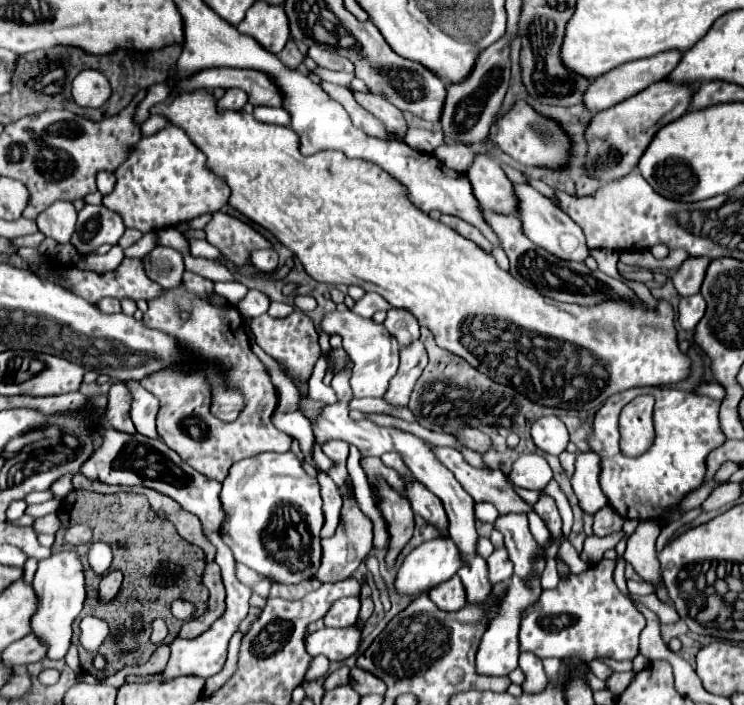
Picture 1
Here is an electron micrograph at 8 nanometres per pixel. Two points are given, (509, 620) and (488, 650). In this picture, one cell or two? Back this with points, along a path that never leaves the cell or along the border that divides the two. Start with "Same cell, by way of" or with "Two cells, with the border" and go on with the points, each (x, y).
Same cell, by way of (499, 636)

